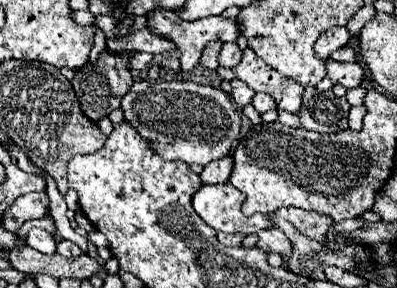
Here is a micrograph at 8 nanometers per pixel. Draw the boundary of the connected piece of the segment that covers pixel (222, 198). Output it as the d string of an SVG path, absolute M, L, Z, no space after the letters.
M230 183L200 187L192 197L194 211L202 217L206 225L224 233L256 233L260 229L272 229L272 215L242 215L240 207L244 203L244 193Z

